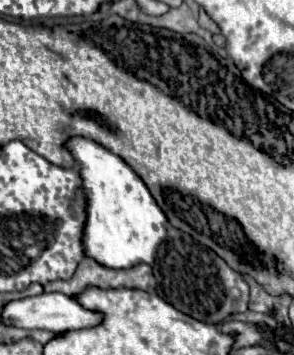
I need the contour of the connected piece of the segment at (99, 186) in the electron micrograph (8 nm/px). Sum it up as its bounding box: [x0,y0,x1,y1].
[64,136,166,268]

